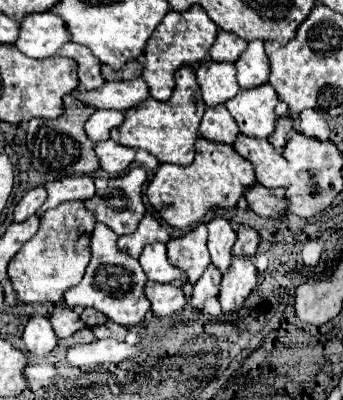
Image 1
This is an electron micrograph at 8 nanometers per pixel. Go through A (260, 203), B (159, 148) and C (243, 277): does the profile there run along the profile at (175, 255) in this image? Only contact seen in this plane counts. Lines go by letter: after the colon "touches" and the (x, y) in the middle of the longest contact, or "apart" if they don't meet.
A: apart
B: apart
C: apart

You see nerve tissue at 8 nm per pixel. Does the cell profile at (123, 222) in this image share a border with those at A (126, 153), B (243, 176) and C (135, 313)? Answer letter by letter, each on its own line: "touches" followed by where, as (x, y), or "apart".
A: touches (119, 175)
B: touches (144, 186)
C: touches (108, 226)

